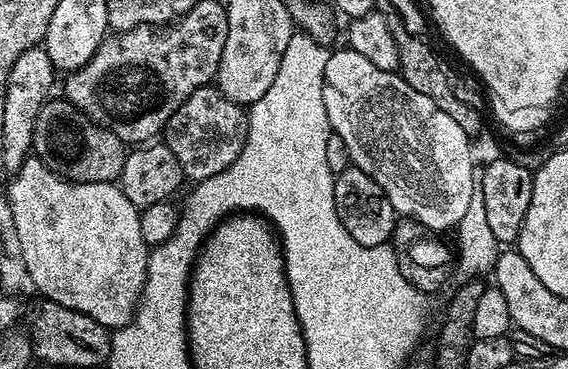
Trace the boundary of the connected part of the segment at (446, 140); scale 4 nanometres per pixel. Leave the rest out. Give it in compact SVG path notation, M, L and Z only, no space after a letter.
M342 46L339 52L331 51L328 62L324 66L324 110L328 114L331 133L339 135L344 140L351 165L362 170L364 174L370 175L379 184L380 190L387 196L388 202L394 207L399 217L407 216L408 219L423 224L426 227L423 229L434 234L446 234L442 232L448 231L449 228L457 229L461 225L463 218L468 214L468 206L472 203L472 182L476 179L474 152L470 149L472 138L462 129L460 122L456 122L450 115L444 114L444 110L440 110L440 106L436 106L436 102L432 102L432 98L420 94L420 90L412 90L412 86L408 86L408 82L398 72L380 70L376 66L372 66L372 62L368 62L368 58L356 54L356 50Z

